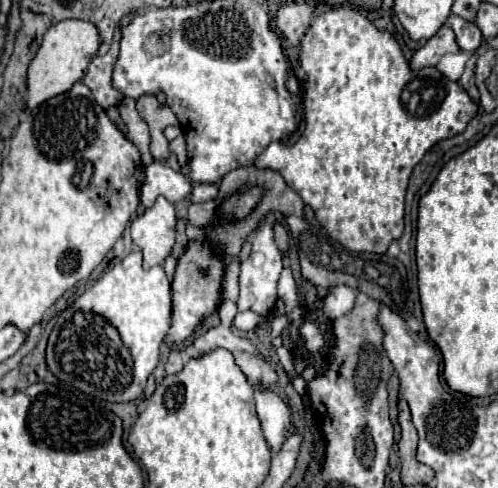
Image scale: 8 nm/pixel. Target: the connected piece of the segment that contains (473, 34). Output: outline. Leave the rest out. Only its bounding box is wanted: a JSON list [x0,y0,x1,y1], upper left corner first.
[448,15,482,51]

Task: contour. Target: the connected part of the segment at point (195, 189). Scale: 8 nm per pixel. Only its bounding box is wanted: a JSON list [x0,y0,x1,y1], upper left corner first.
[190,183,218,203]

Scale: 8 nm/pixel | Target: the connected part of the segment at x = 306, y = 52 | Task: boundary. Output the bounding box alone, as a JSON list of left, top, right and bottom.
[254,7,478,253]

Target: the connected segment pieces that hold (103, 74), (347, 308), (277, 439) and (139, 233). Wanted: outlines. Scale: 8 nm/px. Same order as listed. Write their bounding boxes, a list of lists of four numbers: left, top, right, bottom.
[[82,31,122,109],[322,285,356,319],[254,389,290,453],[130,197,176,267]]

